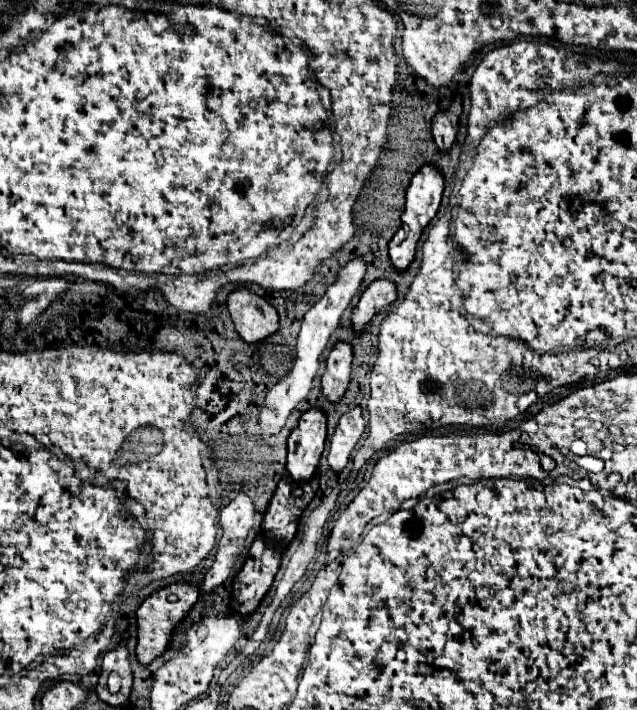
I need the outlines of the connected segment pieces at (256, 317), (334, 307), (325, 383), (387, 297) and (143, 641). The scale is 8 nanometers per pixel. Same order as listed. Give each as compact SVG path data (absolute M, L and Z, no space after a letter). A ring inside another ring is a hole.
M248 287L234 289L228 295L226 305L236 325L236 331L244 341L256 343L276 333L278 329L276 309L266 299L250 291Z
M354 257L352 261L348 261L338 271L338 277L334 279L334 283L328 285L326 293L304 315L302 329L300 329L298 343L296 343L296 361L294 361L290 373L282 381L278 381L266 395L266 403L260 413L260 425L262 425L264 433L270 433L270 435L278 433L282 429L282 425L286 423L286 417L290 415L290 411L308 395L308 391L312 387L312 379L318 373L318 357L320 357L322 349L328 345L332 331L338 327L338 321L340 321L344 309L350 305L352 297L358 293L364 273L366 273L366 261L362 257Z
M338 341L328 355L328 365L322 375L322 393L330 401L340 401L350 383L352 355L352 345L348 341Z
M386 277L372 281L366 287L366 291L362 293L362 297L354 309L354 315L352 315L354 329L362 331L364 325L372 319L372 315L376 311L388 307L392 301L396 301L396 285Z
M172 583L172 585L156 589L150 597L144 599L144 603L136 611L136 615L138 615L136 657L140 663L148 665L154 657L158 657L168 647L174 625L184 619L184 615L192 609L192 605L196 601L198 601L198 585L194 585L194 583Z

